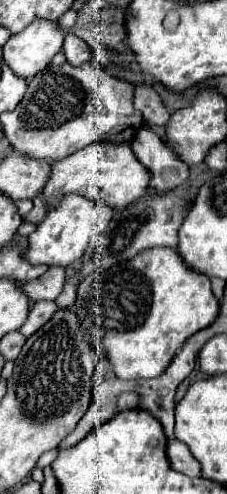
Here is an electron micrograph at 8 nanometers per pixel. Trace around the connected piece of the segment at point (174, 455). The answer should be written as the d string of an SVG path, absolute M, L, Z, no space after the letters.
M168 441L168 459L172 469L188 475L188 477L202 477L198 461L194 461L192 453L182 445L182 441Z

